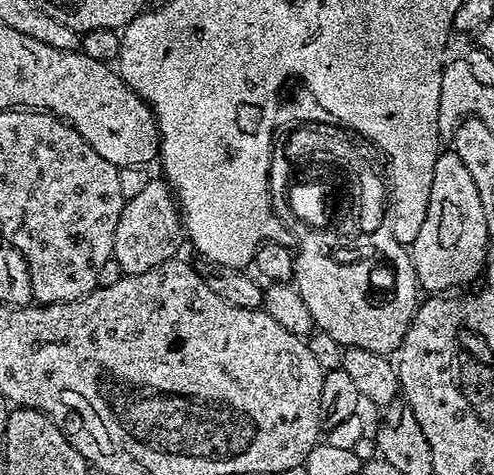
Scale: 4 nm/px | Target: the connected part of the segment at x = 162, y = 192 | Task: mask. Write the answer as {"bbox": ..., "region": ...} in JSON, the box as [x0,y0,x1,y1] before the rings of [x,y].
{"bbox":[111,180,185,275],"region":[[[150,180],[137,196],[126,199],[123,203],[123,211],[117,220],[117,232],[113,236],[111,257],[114,265],[122,270],[124,275],[149,272],[149,268],[157,268],[162,262],[170,262],[178,255],[175,253],[179,250],[179,238],[181,242],[185,234],[181,225],[181,215],[170,186],[167,185],[166,181],[158,181]]]}

